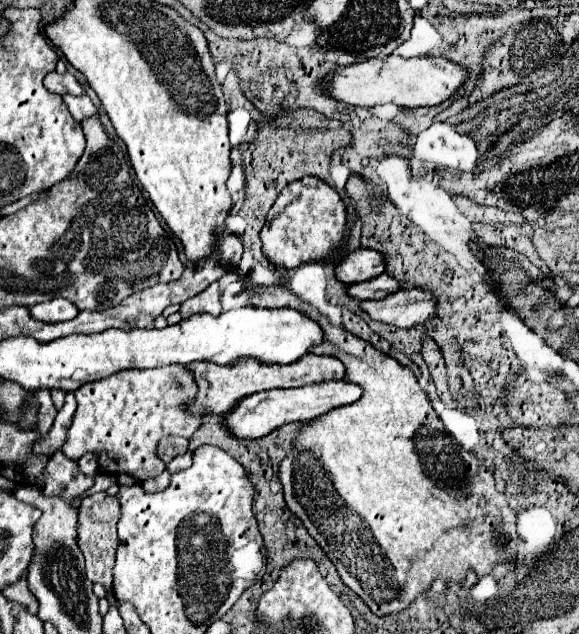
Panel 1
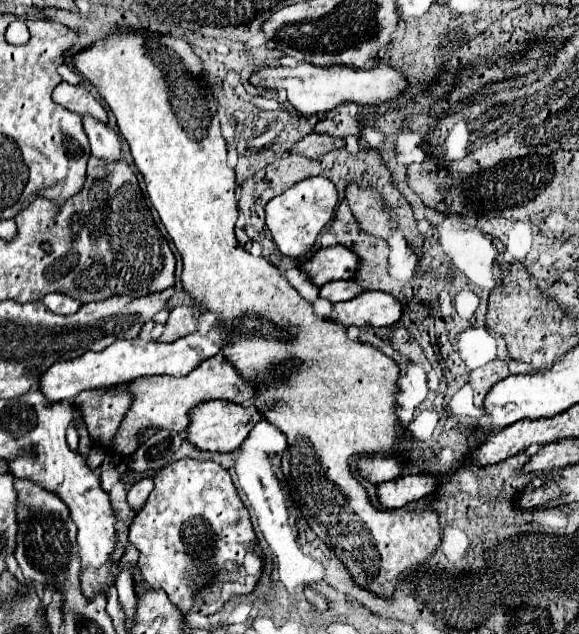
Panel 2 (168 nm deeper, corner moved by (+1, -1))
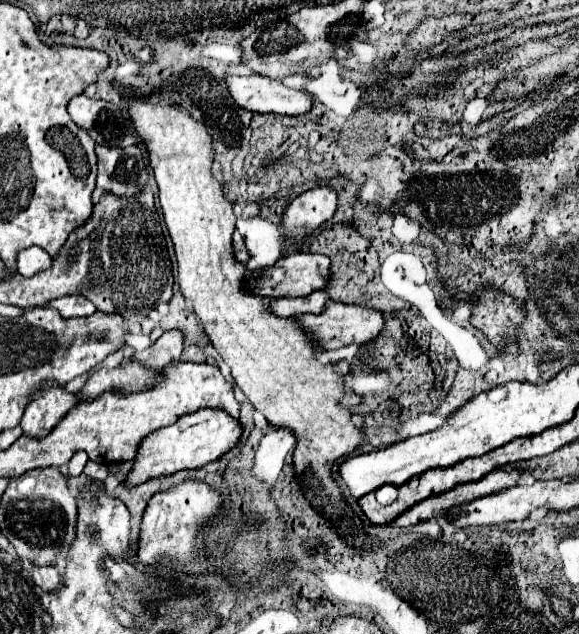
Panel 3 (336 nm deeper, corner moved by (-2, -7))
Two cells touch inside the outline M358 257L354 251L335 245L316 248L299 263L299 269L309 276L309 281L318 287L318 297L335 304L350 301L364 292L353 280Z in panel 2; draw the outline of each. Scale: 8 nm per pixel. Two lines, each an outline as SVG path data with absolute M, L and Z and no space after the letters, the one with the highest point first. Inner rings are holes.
M335 245L316 248L299 263L299 269L309 276L309 281L316 287L326 283L353 278L358 268L358 257L354 251Z
M351 279L333 281L326 283L322 287L318 287L318 297L327 299L327 301L335 304L337 302L350 301L353 297L357 297L364 292L357 281Z

